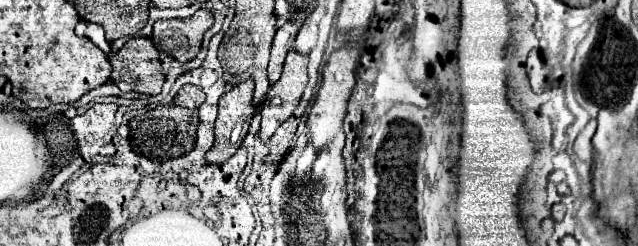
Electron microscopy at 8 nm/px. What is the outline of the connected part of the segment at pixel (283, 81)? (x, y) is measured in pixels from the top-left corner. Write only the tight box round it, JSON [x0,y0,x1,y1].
[272,49,308,101]

